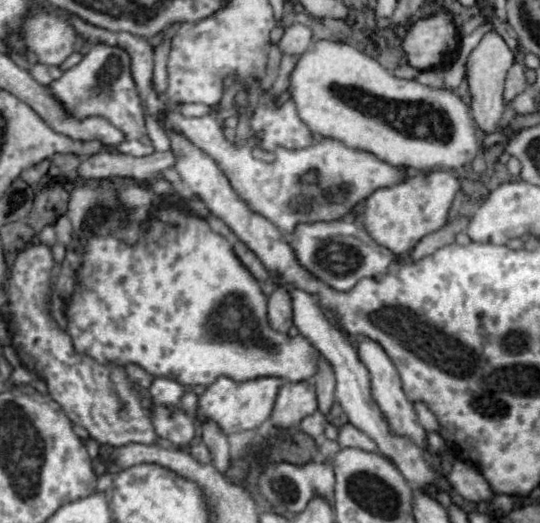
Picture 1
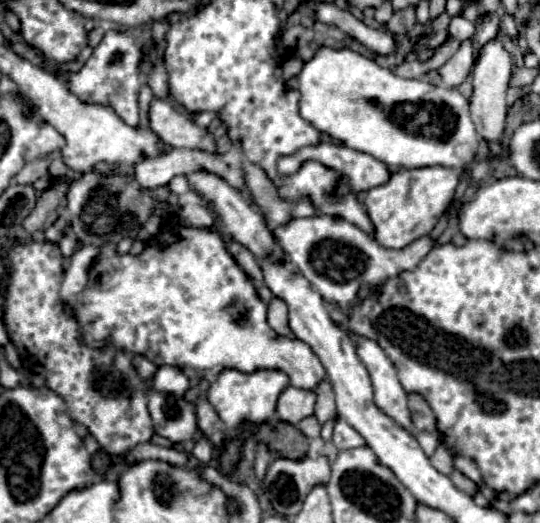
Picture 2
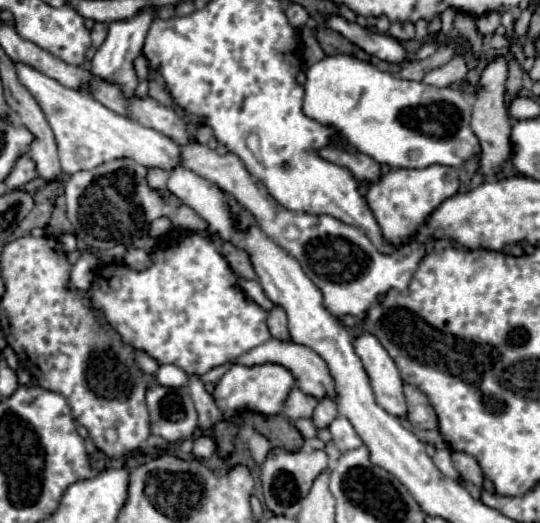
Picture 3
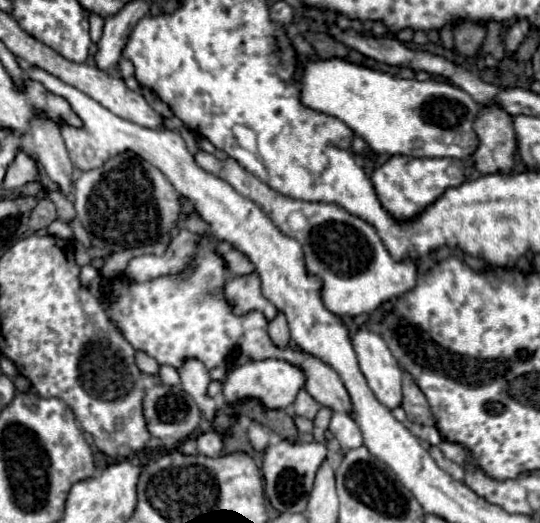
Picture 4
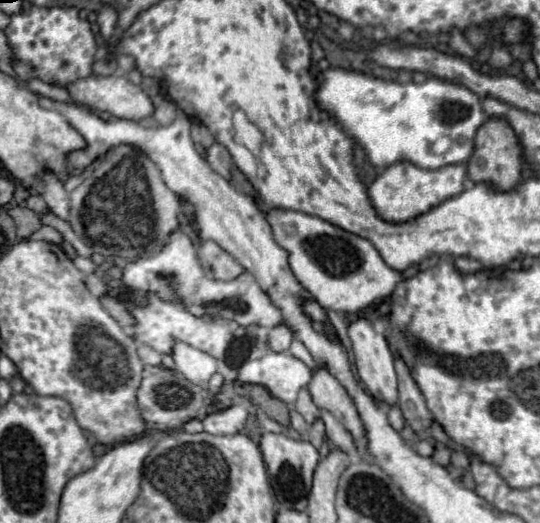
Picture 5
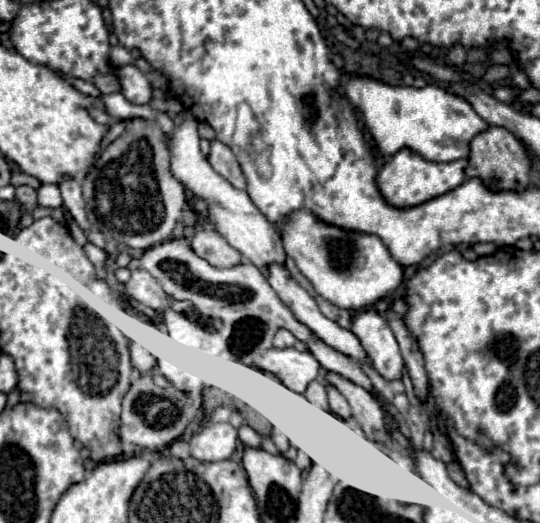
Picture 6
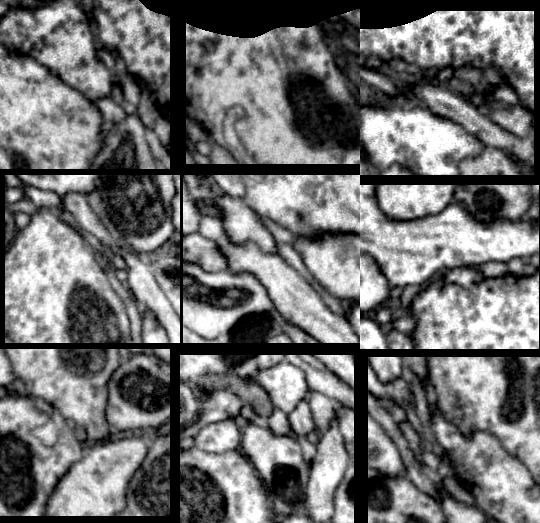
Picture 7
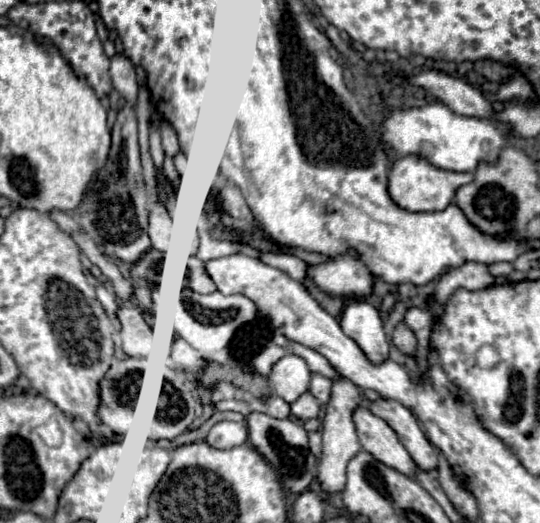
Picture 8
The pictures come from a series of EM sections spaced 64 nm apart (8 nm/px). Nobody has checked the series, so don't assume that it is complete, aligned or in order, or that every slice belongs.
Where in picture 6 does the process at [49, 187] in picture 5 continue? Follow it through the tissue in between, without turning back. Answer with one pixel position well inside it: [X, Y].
[71, 193]

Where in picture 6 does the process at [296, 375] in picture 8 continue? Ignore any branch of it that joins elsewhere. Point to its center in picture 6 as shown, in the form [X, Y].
[296, 369]

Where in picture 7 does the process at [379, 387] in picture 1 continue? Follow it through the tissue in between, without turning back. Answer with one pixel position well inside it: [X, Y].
[364, 335]

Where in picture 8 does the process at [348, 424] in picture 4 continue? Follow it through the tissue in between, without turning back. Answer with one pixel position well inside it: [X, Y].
[320, 386]

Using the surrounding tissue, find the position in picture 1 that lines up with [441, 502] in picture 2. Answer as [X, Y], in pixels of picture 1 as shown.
[445, 503]

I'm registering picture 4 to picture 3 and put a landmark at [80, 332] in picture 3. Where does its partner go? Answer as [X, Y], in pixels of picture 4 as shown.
[77, 337]

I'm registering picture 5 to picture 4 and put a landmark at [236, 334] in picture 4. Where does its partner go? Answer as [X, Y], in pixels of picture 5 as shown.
[238, 334]

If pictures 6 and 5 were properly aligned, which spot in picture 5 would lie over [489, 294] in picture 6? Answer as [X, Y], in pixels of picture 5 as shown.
[477, 317]

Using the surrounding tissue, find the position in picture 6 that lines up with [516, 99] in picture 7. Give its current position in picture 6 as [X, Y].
[524, 84]

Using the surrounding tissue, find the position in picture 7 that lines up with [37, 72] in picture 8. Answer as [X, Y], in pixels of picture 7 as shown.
[33, 77]

